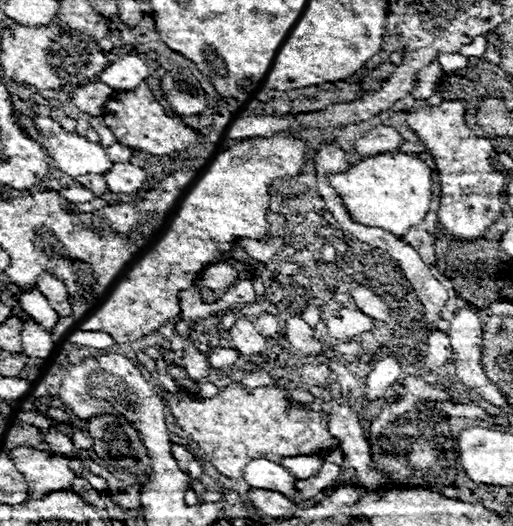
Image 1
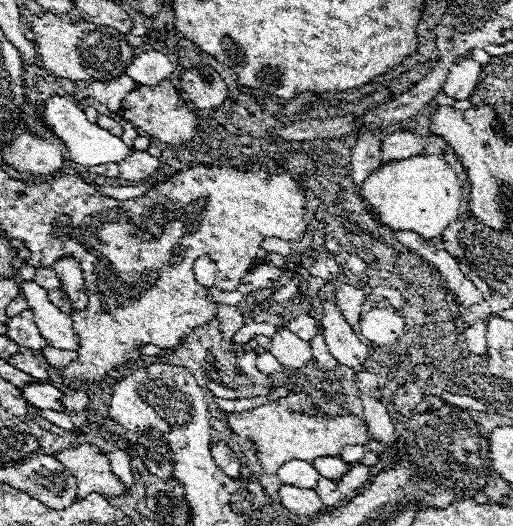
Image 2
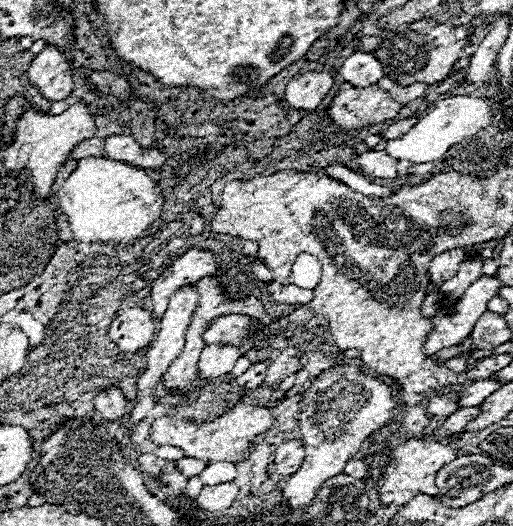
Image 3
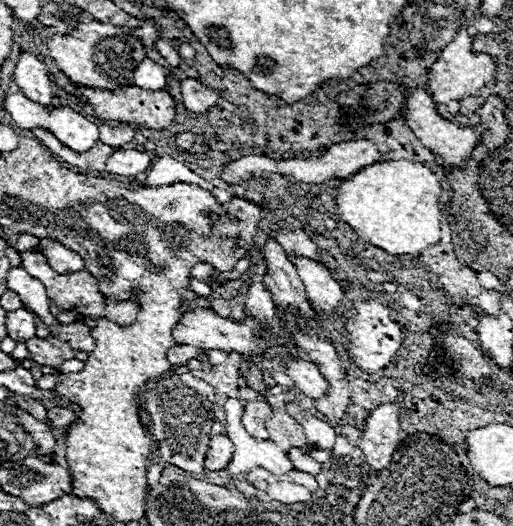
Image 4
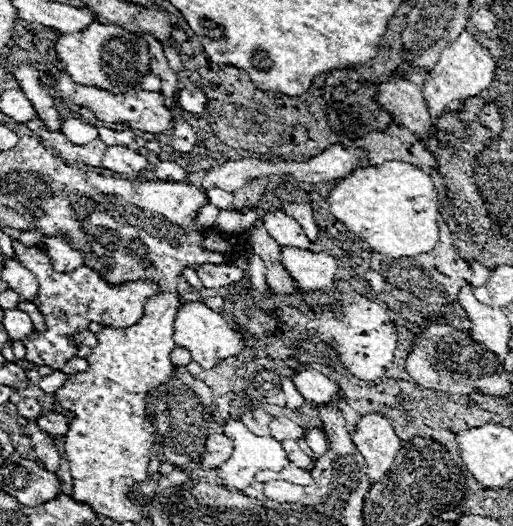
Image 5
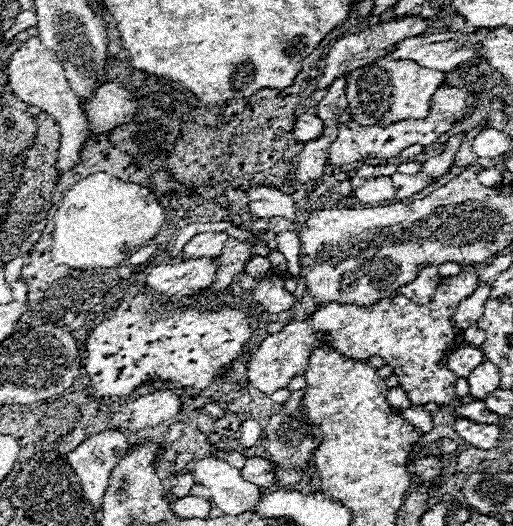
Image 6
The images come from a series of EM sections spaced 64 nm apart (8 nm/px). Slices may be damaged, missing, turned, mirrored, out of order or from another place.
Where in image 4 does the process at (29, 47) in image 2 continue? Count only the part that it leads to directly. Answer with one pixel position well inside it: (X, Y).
(33, 80)

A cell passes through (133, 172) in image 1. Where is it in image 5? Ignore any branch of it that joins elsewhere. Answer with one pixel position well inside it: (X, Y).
(118, 159)

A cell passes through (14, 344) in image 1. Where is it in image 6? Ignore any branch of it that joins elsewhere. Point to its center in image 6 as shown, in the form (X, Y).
(460, 362)

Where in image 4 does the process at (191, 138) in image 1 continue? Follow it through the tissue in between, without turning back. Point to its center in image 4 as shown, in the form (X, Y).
(154, 110)

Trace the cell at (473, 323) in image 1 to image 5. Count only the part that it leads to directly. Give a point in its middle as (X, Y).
(491, 327)

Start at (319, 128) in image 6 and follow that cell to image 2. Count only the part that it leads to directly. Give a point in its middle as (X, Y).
(204, 86)

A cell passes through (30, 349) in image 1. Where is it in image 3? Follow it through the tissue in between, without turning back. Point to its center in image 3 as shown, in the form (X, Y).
(450, 330)

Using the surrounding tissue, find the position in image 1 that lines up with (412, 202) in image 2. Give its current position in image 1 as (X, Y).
(376, 202)

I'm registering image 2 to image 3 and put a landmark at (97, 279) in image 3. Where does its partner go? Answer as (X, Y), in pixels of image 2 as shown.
(415, 279)

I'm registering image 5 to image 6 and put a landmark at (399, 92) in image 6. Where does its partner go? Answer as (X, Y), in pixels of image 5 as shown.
(100, 59)

